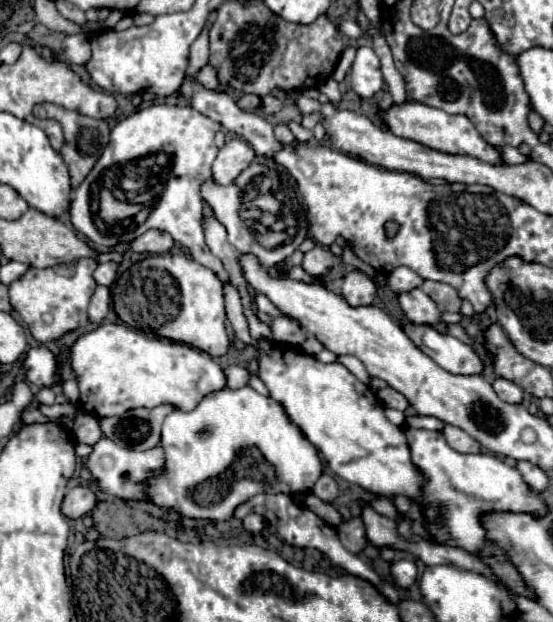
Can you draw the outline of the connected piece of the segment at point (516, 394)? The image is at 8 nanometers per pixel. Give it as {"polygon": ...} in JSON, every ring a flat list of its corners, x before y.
{"polygon":[[495,379,493,381,493,389,499,395,499,399,507,401,507,403,521,403,523,399,523,391,521,387,517,387,513,381,507,379]]}

